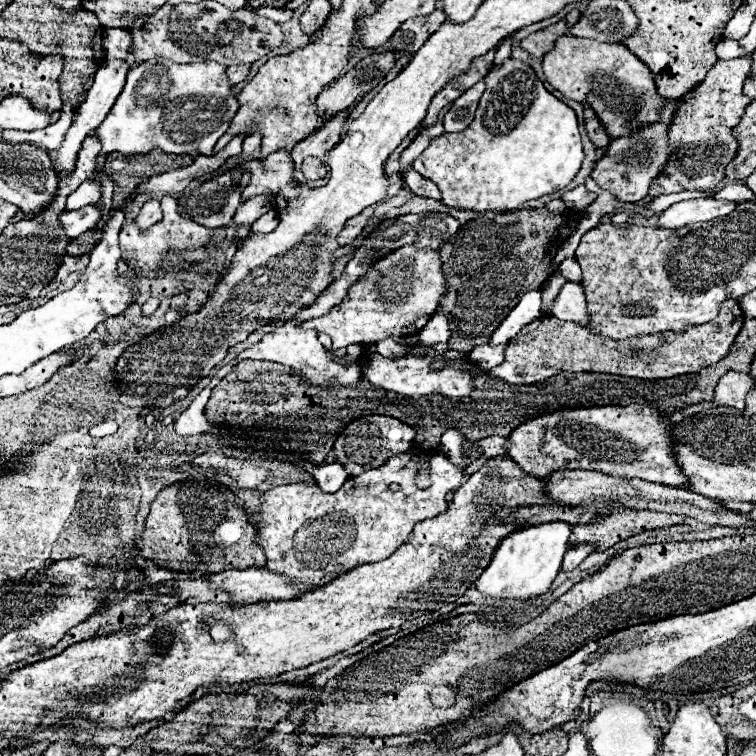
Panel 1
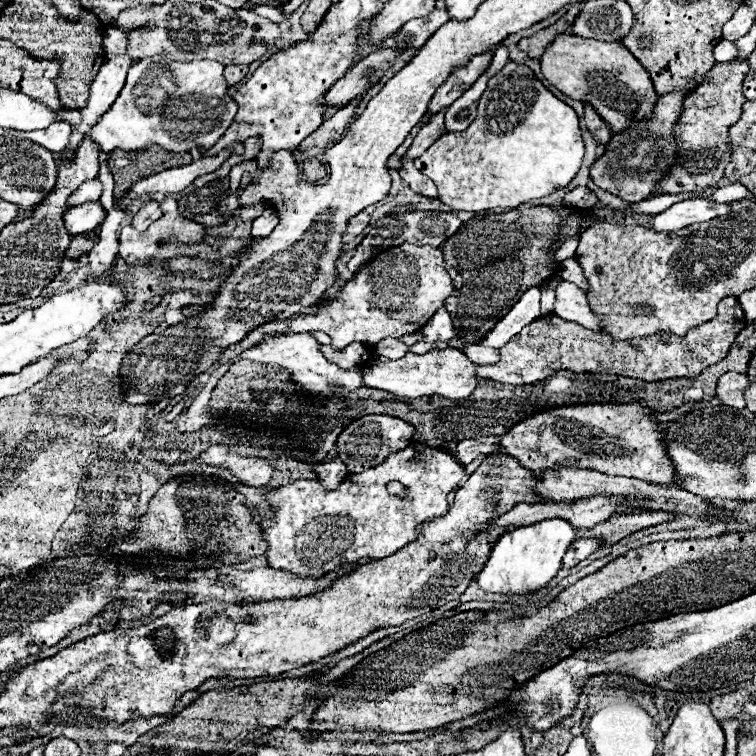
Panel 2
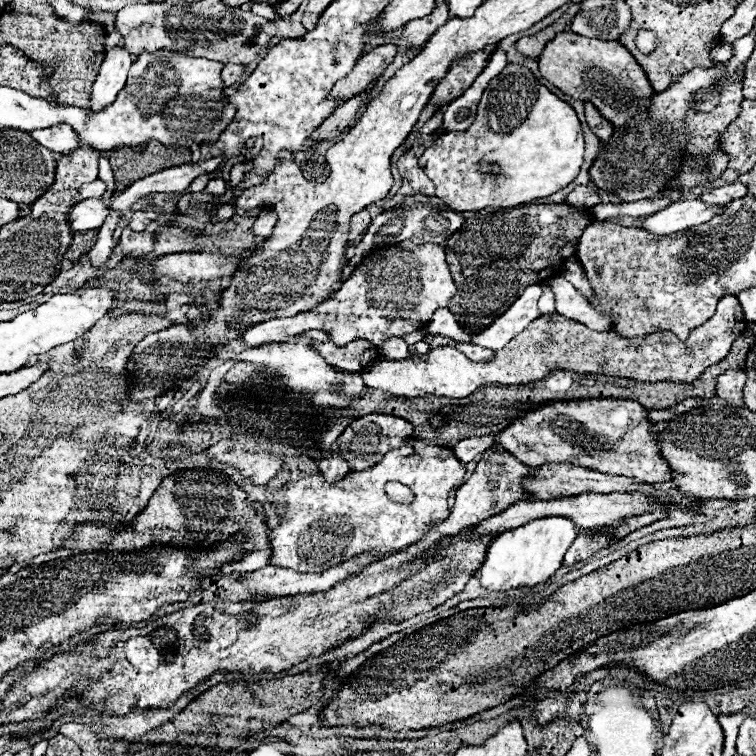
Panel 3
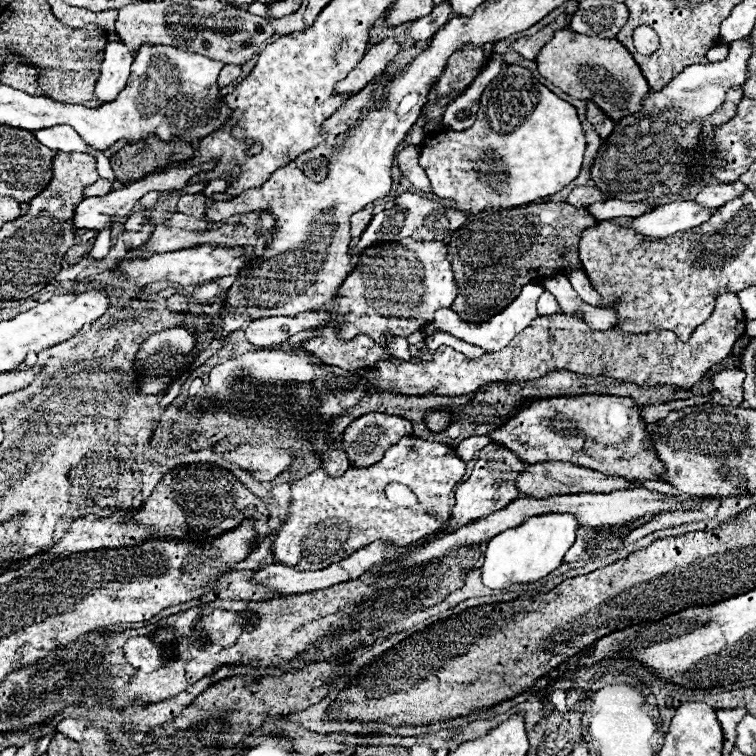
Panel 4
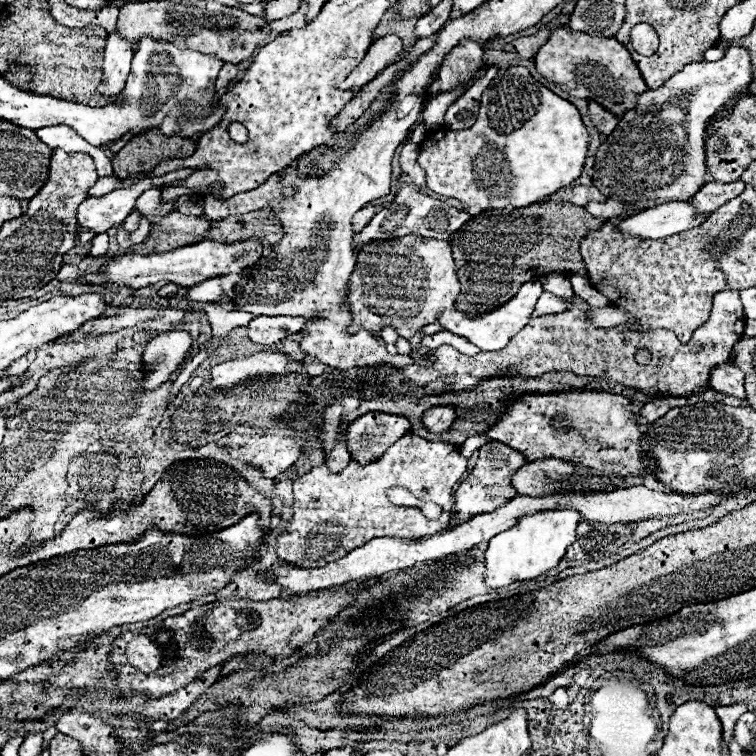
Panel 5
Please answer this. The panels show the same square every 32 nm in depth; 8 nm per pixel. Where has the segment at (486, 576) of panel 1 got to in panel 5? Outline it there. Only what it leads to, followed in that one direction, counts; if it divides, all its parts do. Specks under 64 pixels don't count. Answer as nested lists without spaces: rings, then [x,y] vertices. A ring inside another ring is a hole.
[[[550,510],[524,516],[514,528],[496,534],[488,542],[486,550],[486,572],[484,582],[490,588],[504,588],[514,582],[534,580],[548,570],[556,568],[564,558],[566,548],[576,540],[576,526],[580,522],[580,514],[574,510]]]

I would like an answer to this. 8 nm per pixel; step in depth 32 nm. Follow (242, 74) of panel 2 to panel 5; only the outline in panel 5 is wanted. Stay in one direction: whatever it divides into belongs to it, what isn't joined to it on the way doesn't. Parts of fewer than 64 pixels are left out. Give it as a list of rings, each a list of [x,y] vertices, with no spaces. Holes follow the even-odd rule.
[[[224,64],[222,70],[220,70],[220,76],[218,76],[218,80],[216,80],[216,88],[218,88],[218,90],[220,90],[220,88],[226,88],[236,76],[238,76],[238,66],[234,66],[234,64]]]

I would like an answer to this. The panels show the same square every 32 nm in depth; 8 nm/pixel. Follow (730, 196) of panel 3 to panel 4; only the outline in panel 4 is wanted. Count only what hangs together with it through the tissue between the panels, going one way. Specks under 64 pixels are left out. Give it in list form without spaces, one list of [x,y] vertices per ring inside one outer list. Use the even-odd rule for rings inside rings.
[[[740,180],[732,182],[732,184],[716,184],[716,186],[706,186],[702,188],[702,192],[696,196],[696,202],[704,208],[720,208],[722,204],[726,204],[728,200],[734,200],[738,196],[742,196],[742,192],[746,192],[746,184],[742,184]]]

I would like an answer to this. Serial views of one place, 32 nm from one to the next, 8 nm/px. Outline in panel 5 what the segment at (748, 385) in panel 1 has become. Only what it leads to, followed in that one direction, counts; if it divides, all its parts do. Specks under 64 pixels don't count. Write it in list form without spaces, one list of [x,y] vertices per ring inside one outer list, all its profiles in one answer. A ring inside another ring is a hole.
[[[728,362],[718,364],[712,370],[710,386],[724,396],[734,396],[742,400],[744,398],[744,372],[738,366],[728,364]]]

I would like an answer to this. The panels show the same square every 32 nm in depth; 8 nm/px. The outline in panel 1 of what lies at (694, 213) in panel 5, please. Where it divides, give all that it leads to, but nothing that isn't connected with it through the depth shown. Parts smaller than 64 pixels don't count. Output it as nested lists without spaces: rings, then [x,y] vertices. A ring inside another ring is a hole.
[[[694,198],[694,200],[682,200],[678,204],[672,204],[668,210],[664,210],[658,216],[658,228],[676,230],[686,224],[694,222],[708,222],[720,216],[728,216],[734,212],[736,202],[730,200],[718,200],[718,198]]]

